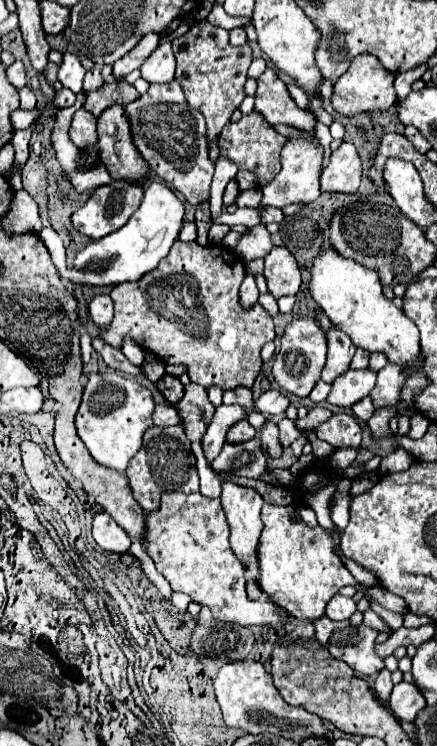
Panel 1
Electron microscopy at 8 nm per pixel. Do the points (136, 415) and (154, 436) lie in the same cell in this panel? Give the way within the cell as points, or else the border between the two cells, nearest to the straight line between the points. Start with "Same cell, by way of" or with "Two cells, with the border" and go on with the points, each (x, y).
Two cells, with the border (125, 474), (129, 461), (141, 448), (144, 432), (153, 425)

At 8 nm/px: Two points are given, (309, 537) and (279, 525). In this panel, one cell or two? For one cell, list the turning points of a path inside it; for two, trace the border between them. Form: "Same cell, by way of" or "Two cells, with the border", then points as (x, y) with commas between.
Same cell, by way of (288, 543)

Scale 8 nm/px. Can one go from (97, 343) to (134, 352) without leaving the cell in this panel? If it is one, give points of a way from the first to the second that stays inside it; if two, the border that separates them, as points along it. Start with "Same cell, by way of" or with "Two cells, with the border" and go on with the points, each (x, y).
Two cells, with the border (120, 349), (121, 352), (123, 352), (123, 354), (128, 358), (129, 362), (133, 364), (133, 366), (137, 366), (138, 368), (140, 367)

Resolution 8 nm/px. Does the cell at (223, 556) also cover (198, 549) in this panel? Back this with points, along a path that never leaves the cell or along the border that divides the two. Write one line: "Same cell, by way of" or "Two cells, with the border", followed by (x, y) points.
Same cell, by way of (207, 554)

